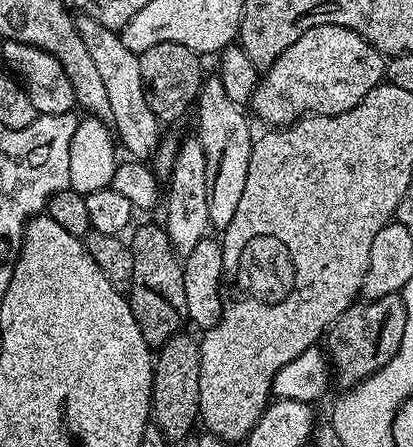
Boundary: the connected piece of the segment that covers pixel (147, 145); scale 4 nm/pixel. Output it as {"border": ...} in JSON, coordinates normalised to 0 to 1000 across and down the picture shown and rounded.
{"border":[[[186,38],[184,60],[208,96],[218,128],[228,132],[228,145],[237,152],[237,170],[247,170],[247,188],[257,188],[257,217],[266,224],[266,268],[288,315],[300,315],[300,327],[320,342],[312,347],[322,356],[356,356],[387,324],[392,275],[373,260],[373,251],[363,251],[363,233],[354,233],[334,121],[298,96],[283,69],[232,51],[225,40]]]}

